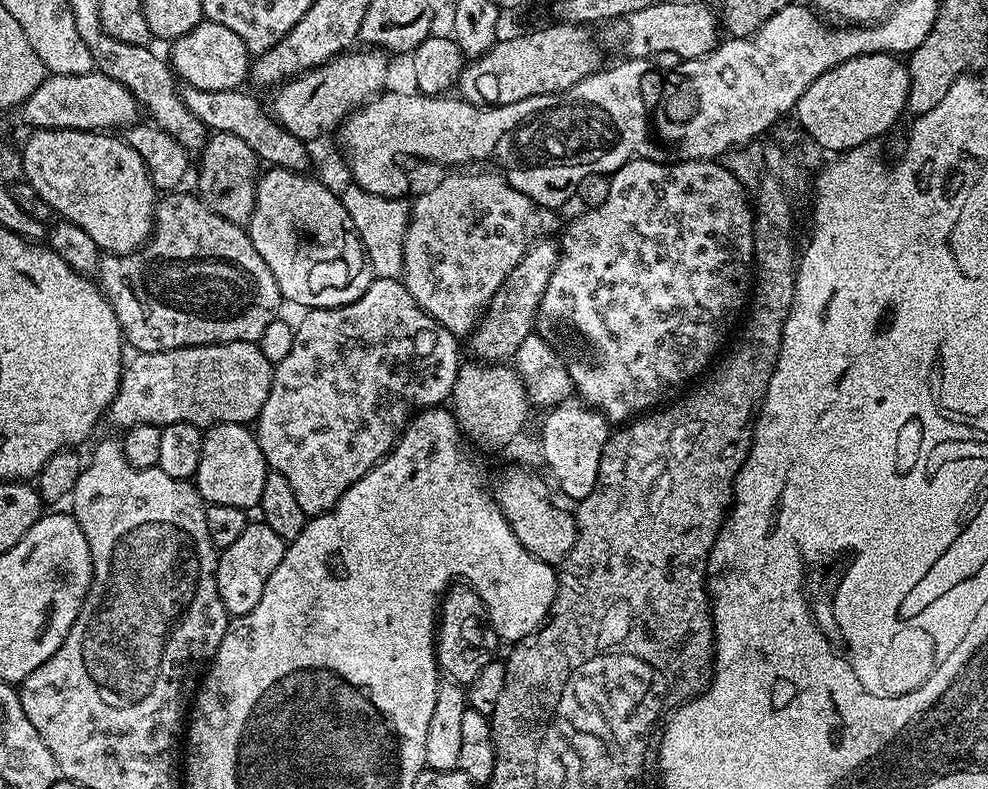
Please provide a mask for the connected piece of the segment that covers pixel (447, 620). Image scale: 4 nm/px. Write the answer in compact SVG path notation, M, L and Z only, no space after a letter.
M456 582L442 596L442 615L438 620L436 638L436 662L439 671L447 679L467 686L482 674L482 670L493 660L501 639L488 622L488 612L480 593L467 582Z

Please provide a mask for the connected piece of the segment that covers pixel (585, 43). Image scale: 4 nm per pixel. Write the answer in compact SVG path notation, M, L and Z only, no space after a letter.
M548 22L545 28L536 28L525 36L497 39L490 51L473 59L460 73L459 95L465 100L481 100L495 106L570 90L601 67L600 54L588 32L591 31L583 24Z

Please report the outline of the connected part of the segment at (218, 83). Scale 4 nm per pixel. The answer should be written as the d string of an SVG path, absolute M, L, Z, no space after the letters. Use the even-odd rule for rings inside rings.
M201 20L190 34L180 36L171 41L172 56L170 67L177 77L189 88L198 90L226 90L227 88L239 89L243 80L250 76L250 53L246 42L234 34L234 30L226 30L218 22Z

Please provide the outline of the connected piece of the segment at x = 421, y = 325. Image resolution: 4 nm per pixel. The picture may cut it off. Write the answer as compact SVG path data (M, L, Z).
M373 279L372 285L368 287L366 294L362 294L362 298L337 308L314 308L305 311L303 316L304 321L300 325L298 323L295 325L293 345L290 347L289 354L274 364L270 392L255 421L254 431L256 441L260 444L269 469L282 474L282 478L286 478L286 482L290 482L298 506L302 506L305 517L311 518L320 516L323 512L328 512L333 508L342 498L342 494L346 494L346 490L350 490L350 486L354 486L354 482L358 482L358 478L365 476L380 459L387 456L392 451L398 437L404 433L404 427L417 412L443 405L451 397L462 357L460 357L461 341L458 337L450 330L446 330L446 326L442 326L434 318L430 318L430 314L426 314L426 310L422 310L422 306L418 306L418 302L414 302L410 290L406 290L403 279Z

